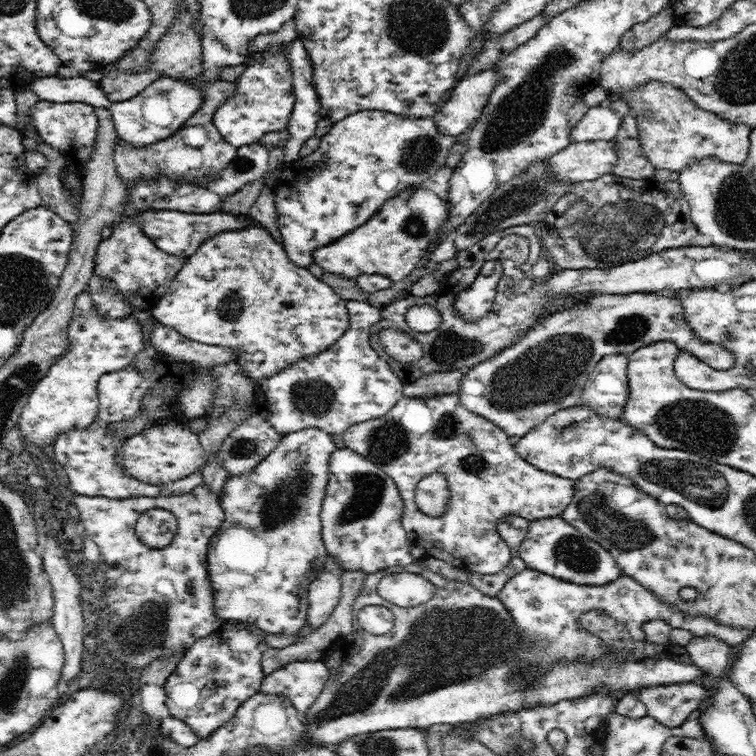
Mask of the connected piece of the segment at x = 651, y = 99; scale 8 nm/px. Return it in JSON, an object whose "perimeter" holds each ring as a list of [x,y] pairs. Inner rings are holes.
{"perimeter":[[[650,80],[644,86],[636,86],[626,94],[616,94],[626,101],[638,126],[638,139],[642,143],[642,155],[650,159],[657,169],[665,168],[676,173],[697,160],[714,157],[730,164],[744,163],[750,152],[750,127],[730,124],[718,115],[702,110],[679,88],[667,82]]]}

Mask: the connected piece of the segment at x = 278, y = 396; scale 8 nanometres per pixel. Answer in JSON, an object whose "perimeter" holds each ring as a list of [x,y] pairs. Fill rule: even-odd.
{"perimeter":[[[347,301],[350,320],[346,332],[324,352],[298,359],[288,368],[255,381],[255,397],[250,406],[253,412],[264,415],[276,432],[281,433],[282,436],[306,428],[318,428],[337,437],[350,426],[384,416],[403,397],[404,381],[398,379],[398,376],[390,369],[391,365],[382,360],[370,346],[368,337],[370,328],[380,320],[381,309],[368,302]]]}

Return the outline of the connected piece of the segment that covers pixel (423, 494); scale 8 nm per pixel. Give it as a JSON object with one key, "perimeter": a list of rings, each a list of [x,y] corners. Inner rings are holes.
{"perimeter":[[[430,474],[417,484],[415,502],[428,516],[440,516],[449,508],[451,491],[444,474]]]}

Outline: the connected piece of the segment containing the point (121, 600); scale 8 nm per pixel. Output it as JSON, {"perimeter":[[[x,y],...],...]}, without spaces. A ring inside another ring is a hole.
{"perimeter":[[[203,482],[201,486],[194,488],[193,492],[181,496],[144,496],[130,499],[108,499],[106,497],[88,497],[74,493],[72,502],[74,502],[74,506],[76,506],[78,509],[78,520],[80,520],[80,525],[84,527],[84,539],[90,539],[94,541],[95,545],[99,548],[99,559],[96,563],[97,570],[99,571],[99,578],[105,579],[107,584],[110,586],[110,590],[107,590],[103,598],[106,604],[105,610],[108,612],[108,614],[106,614],[106,622],[104,622],[104,620],[102,621],[101,638],[102,642],[106,646],[106,650],[110,652],[110,656],[112,656],[112,658],[116,658],[116,660],[120,660],[120,662],[128,664],[128,666],[130,666],[130,668],[134,668],[134,670],[142,670],[142,668],[146,668],[146,666],[148,666],[152,660],[156,660],[158,656],[167,656],[167,658],[170,658],[170,656],[174,656],[174,652],[177,652],[178,650],[187,651],[190,646],[196,642],[196,640],[200,640],[200,638],[204,638],[204,636],[208,636],[209,634],[212,634],[212,632],[218,630],[218,628],[222,627],[222,622],[224,622],[224,619],[216,615],[212,585],[210,585],[210,581],[208,581],[207,554],[211,540],[214,540],[215,535],[218,533],[218,530],[224,523],[224,509],[222,509],[220,503],[220,496],[214,495],[214,493],[212,493],[212,491],[206,487],[206,483]],[[152,508],[162,508],[169,510],[170,512],[173,512],[177,518],[177,534],[175,538],[172,540],[172,543],[161,549],[153,549],[142,544],[140,538],[135,533],[135,525],[138,517],[143,512],[146,512],[146,510],[150,510]]]}

